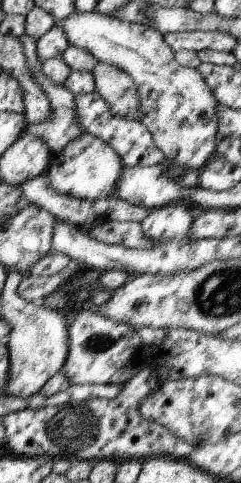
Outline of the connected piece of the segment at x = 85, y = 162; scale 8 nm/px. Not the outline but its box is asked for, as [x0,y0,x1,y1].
[44,133,123,200]

